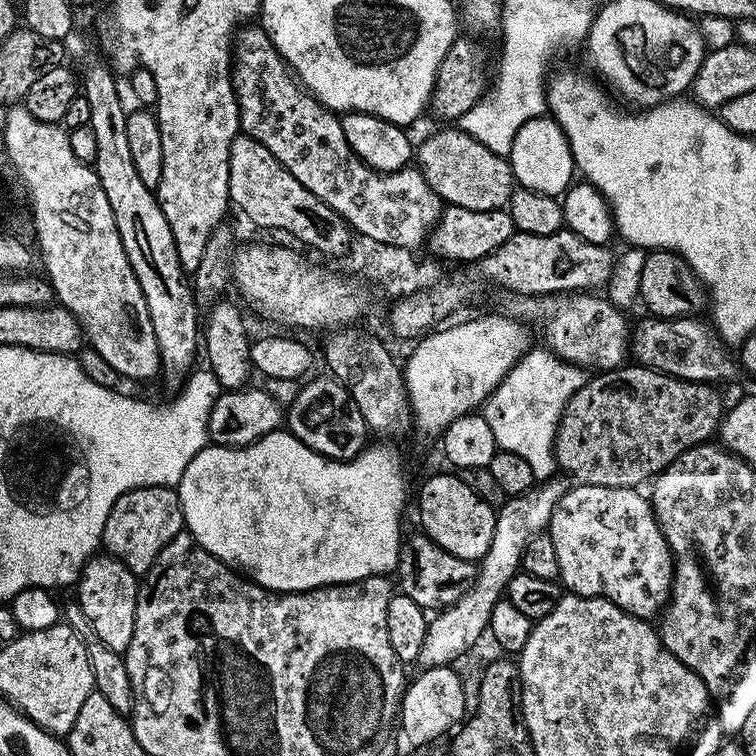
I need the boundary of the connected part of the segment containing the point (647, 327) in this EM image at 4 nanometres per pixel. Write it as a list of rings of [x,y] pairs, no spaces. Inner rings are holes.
[[[645,315],[633,327],[630,336],[630,352],[633,359],[644,367],[652,367],[658,372],[680,380],[696,383],[730,382],[741,375],[737,359],[732,355],[720,333],[709,321],[698,320],[696,316],[668,320],[664,317]]]

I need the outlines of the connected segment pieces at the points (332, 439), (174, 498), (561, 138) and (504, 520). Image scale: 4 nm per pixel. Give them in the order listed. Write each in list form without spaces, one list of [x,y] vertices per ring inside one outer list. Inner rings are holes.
[[[323,375],[316,376],[313,380],[305,379],[299,385],[297,396],[290,401],[290,407],[286,412],[287,427],[292,435],[297,436],[310,450],[314,450],[323,456],[329,456],[331,460],[352,460],[366,446],[364,439],[370,436],[368,423],[362,418],[358,406],[350,398],[348,391],[331,375]]]
[[[153,484],[149,488],[142,487],[130,490],[126,494],[122,494],[122,498],[118,498],[118,502],[114,502],[114,506],[106,518],[102,544],[111,555],[117,558],[126,558],[130,571],[143,574],[150,570],[150,566],[156,561],[158,554],[164,549],[164,545],[171,542],[179,532],[185,531],[185,528],[184,511],[180,505],[179,491],[176,488],[163,488]]]
[[[543,115],[521,126],[508,155],[515,183],[547,196],[561,197],[571,187],[576,176],[573,154],[564,131],[552,117]]]
[[[549,478],[520,496],[505,499],[503,506],[496,512],[494,538],[490,542],[490,550],[479,561],[472,587],[459,602],[437,611],[428,621],[426,642],[422,644],[419,658],[424,668],[451,665],[452,658],[462,653],[481,633],[485,633],[492,617],[492,608],[505,595],[510,578],[521,567],[528,544],[535,536],[543,536],[549,531],[552,515],[558,511],[559,504],[556,503],[564,496],[564,484],[556,479]]]

